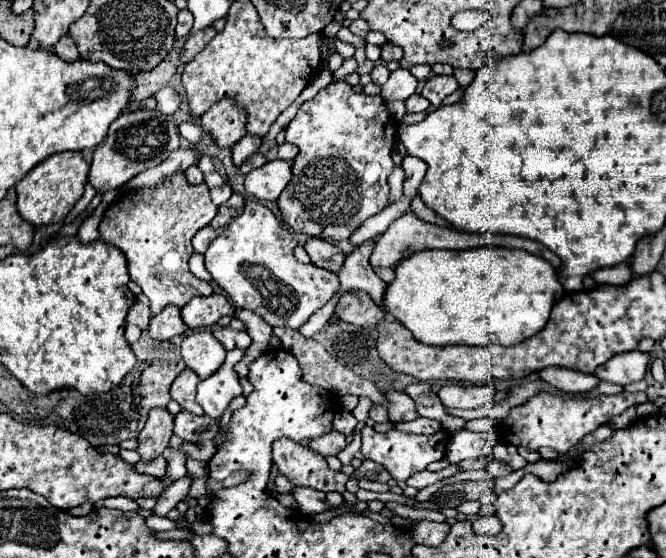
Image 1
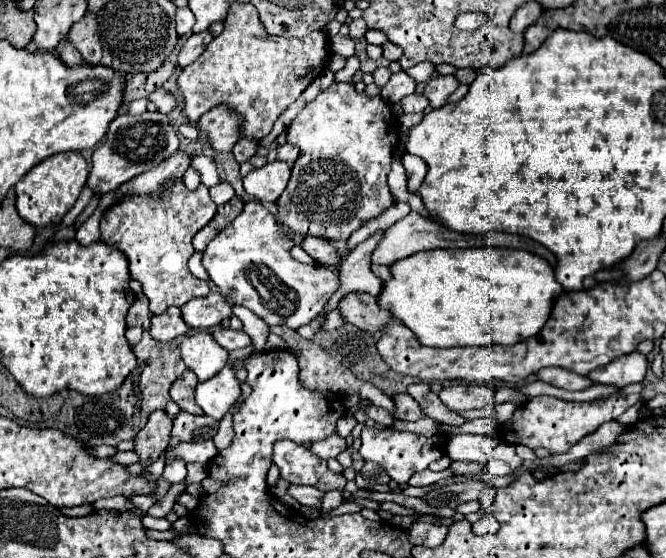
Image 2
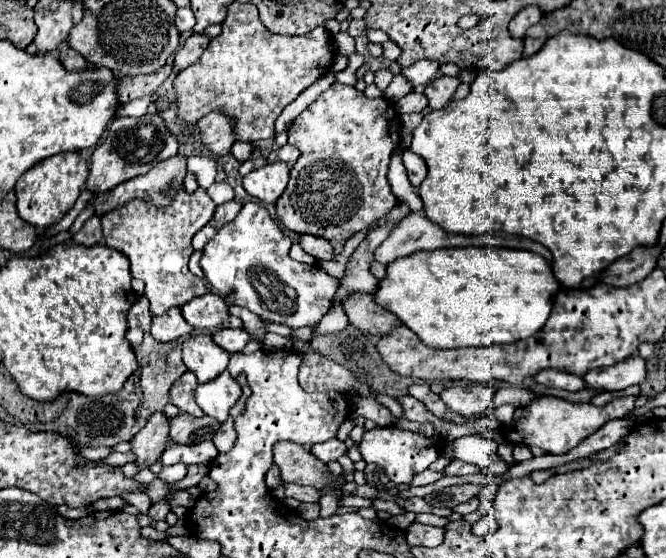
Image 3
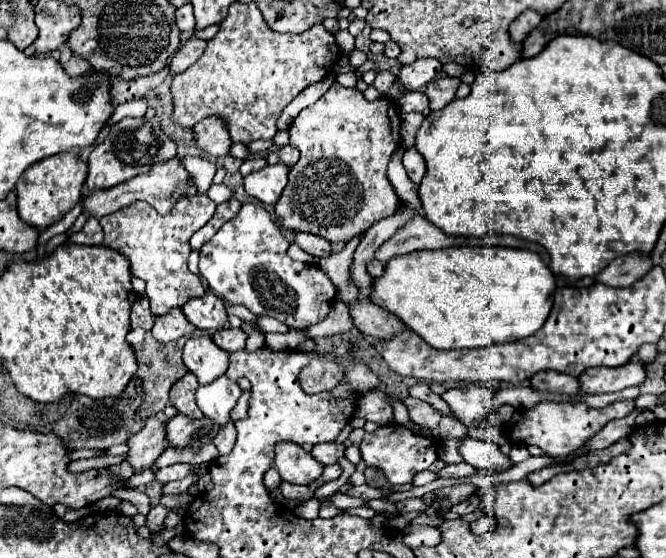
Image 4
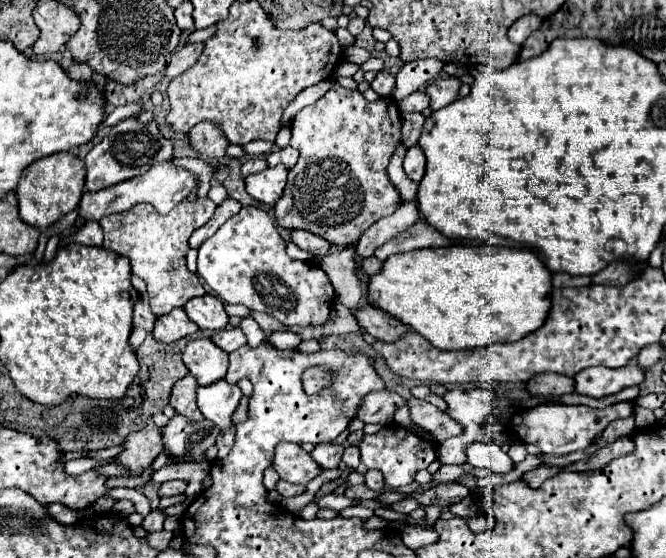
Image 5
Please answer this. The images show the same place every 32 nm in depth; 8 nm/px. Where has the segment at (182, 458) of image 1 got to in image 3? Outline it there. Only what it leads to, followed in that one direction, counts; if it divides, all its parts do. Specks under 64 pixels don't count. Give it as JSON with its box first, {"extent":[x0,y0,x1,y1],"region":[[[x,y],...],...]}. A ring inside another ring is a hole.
{"extent":[160,462,186,484],"region":[[[182,462],[170,466],[164,466],[162,472],[160,472],[160,478],[162,478],[164,482],[170,482],[170,484],[182,480],[184,476],[186,476],[186,464],[182,464]]]}

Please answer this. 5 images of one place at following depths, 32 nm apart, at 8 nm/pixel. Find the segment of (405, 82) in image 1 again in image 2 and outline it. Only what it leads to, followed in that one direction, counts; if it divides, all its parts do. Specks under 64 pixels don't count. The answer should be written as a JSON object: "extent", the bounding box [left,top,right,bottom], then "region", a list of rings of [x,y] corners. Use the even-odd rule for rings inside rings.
{"extent":[381,70,416,103],"region":[[[400,70],[400,72],[392,74],[388,84],[381,89],[381,97],[390,103],[396,103],[412,94],[414,90],[416,90],[414,78],[410,78],[404,70]]]}

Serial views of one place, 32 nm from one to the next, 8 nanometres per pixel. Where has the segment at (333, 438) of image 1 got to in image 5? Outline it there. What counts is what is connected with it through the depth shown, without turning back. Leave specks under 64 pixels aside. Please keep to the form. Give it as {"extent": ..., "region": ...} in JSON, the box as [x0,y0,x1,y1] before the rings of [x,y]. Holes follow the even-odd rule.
{"extent":[310,444,344,470],"region":[[[316,444],[310,456],[326,470],[326,468],[336,468],[340,464],[344,446],[340,444]]]}

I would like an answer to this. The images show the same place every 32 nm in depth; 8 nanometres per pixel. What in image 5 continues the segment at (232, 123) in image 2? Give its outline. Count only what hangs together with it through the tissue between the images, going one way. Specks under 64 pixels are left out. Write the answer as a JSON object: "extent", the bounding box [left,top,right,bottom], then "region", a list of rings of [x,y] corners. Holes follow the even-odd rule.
{"extent":[190,122,230,160],"region":[[[200,122],[190,130],[190,144],[198,150],[206,160],[218,160],[226,156],[226,148],[230,142],[224,136],[222,128],[214,122]]]}

